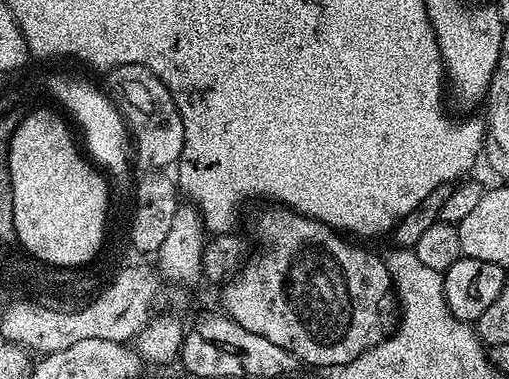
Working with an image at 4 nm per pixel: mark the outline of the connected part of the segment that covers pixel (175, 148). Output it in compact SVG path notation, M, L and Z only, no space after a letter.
M117 66L105 78L104 90L122 114L132 139L133 153L138 153L138 162L143 166L141 169L162 172L173 167L184 148L184 124L168 88L164 88L162 81L143 66Z

